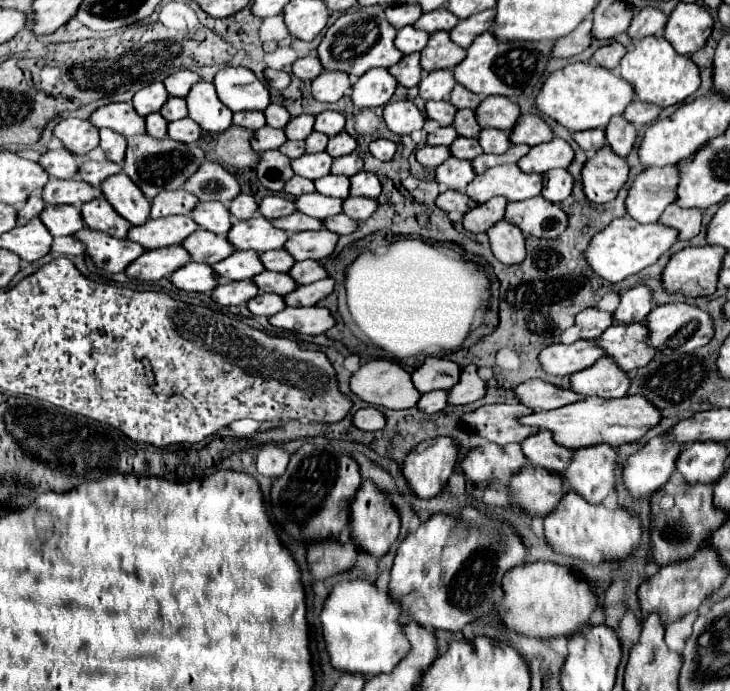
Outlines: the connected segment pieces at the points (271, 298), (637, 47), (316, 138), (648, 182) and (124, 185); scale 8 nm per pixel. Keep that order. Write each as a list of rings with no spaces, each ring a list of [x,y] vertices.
[[[258,293],[258,297],[248,301],[248,309],[254,315],[264,315],[264,317],[272,317],[278,311],[282,311],[284,307],[286,307],[284,297],[276,295],[276,293]]]
[[[654,35],[632,41],[630,51],[620,61],[620,75],[628,83],[634,85],[634,91],[636,91],[638,99],[660,105],[660,107],[682,103],[686,97],[696,93],[696,89],[700,87],[698,65],[690,57],[684,57],[684,55],[676,53],[668,39],[654,37]]]
[[[312,133],[308,139],[306,139],[306,151],[308,153],[318,153],[318,151],[326,151],[326,145],[328,145],[328,137],[324,133]]]
[[[678,165],[644,169],[628,191],[628,215],[638,223],[656,223],[664,209],[676,201],[678,181]]]
[[[126,173],[108,177],[102,183],[102,191],[110,205],[132,225],[142,225],[150,219],[152,203],[140,193],[140,189],[136,189],[136,183],[132,183]]]

